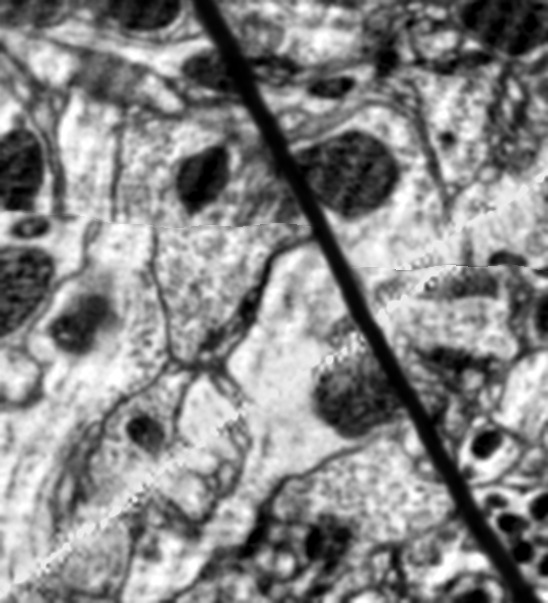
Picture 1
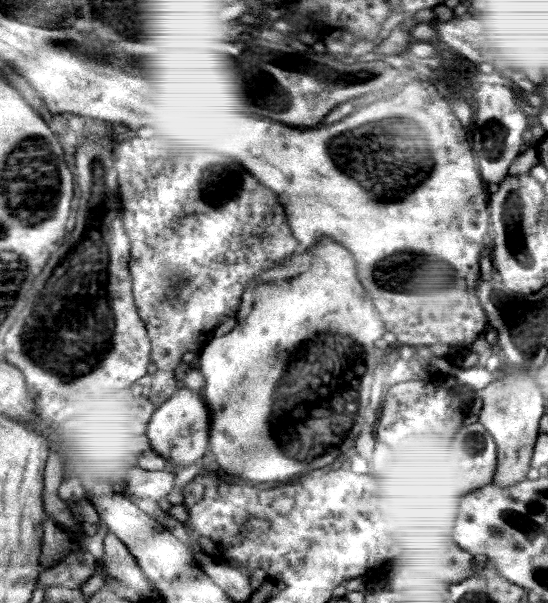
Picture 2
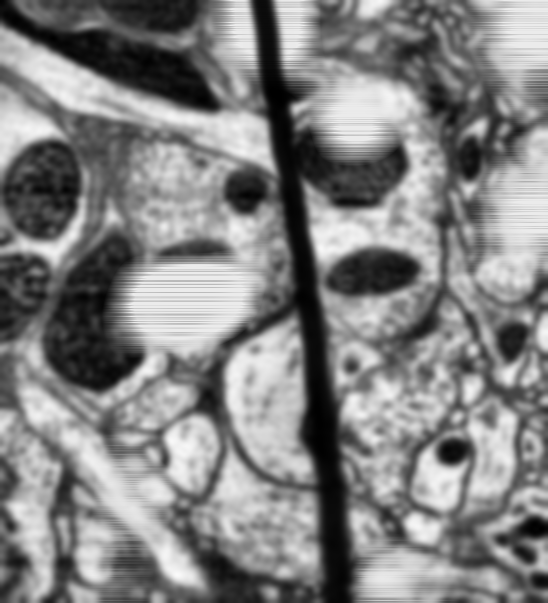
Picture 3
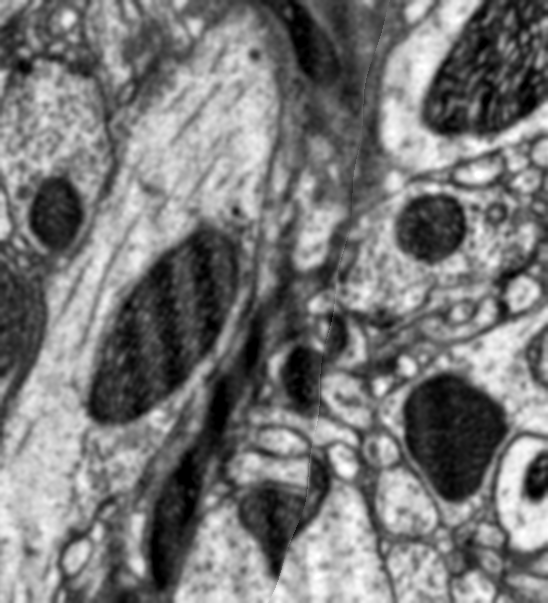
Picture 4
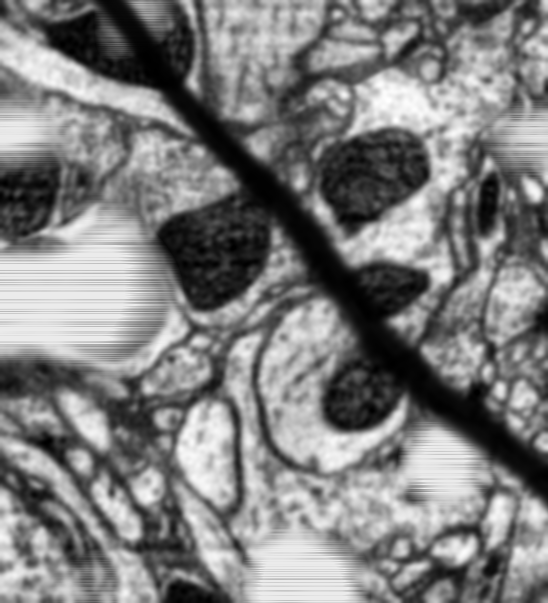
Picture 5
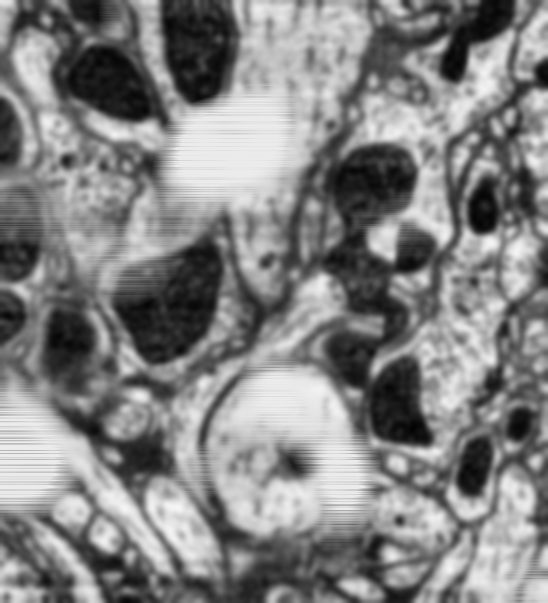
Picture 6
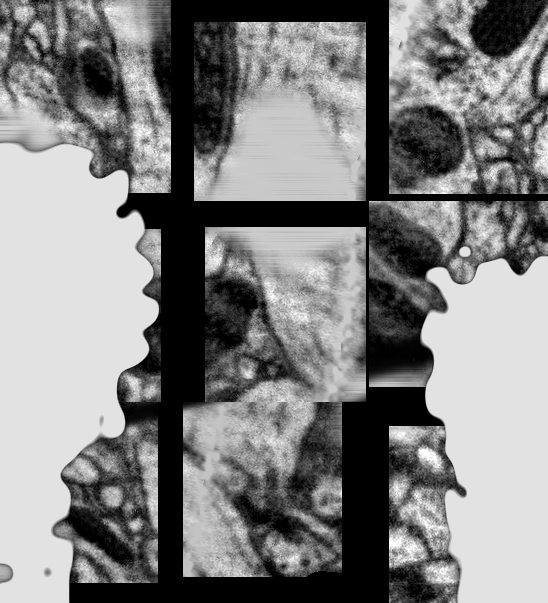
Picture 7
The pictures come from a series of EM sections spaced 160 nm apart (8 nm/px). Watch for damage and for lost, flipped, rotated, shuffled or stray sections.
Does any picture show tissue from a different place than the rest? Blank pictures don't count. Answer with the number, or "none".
4

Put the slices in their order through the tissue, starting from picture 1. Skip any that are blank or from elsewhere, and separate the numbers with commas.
1, 2, 3, 5, 6, 7

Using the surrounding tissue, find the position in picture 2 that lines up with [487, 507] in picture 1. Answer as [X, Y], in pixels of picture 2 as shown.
[481, 499]

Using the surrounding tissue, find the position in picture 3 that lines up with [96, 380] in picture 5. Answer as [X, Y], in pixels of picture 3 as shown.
[81, 405]

